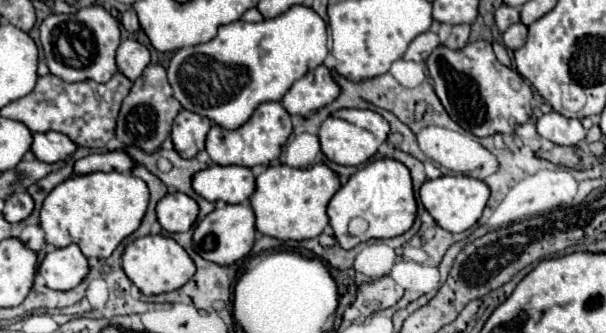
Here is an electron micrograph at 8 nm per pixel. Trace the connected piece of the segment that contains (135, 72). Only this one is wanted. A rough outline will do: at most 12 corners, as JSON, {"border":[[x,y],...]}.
{"border":[[124,40],[116,64],[136,80],[150,64],[150,50],[138,40]]}

